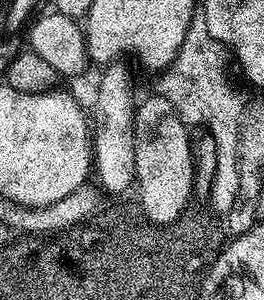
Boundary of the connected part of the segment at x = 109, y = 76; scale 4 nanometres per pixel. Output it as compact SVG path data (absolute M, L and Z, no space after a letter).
M113 67L104 70L103 78L99 81L99 118L93 121L93 173L99 181L111 193L123 193L127 188L136 184L135 164L135 110L136 98L131 98L131 83L121 70Z

